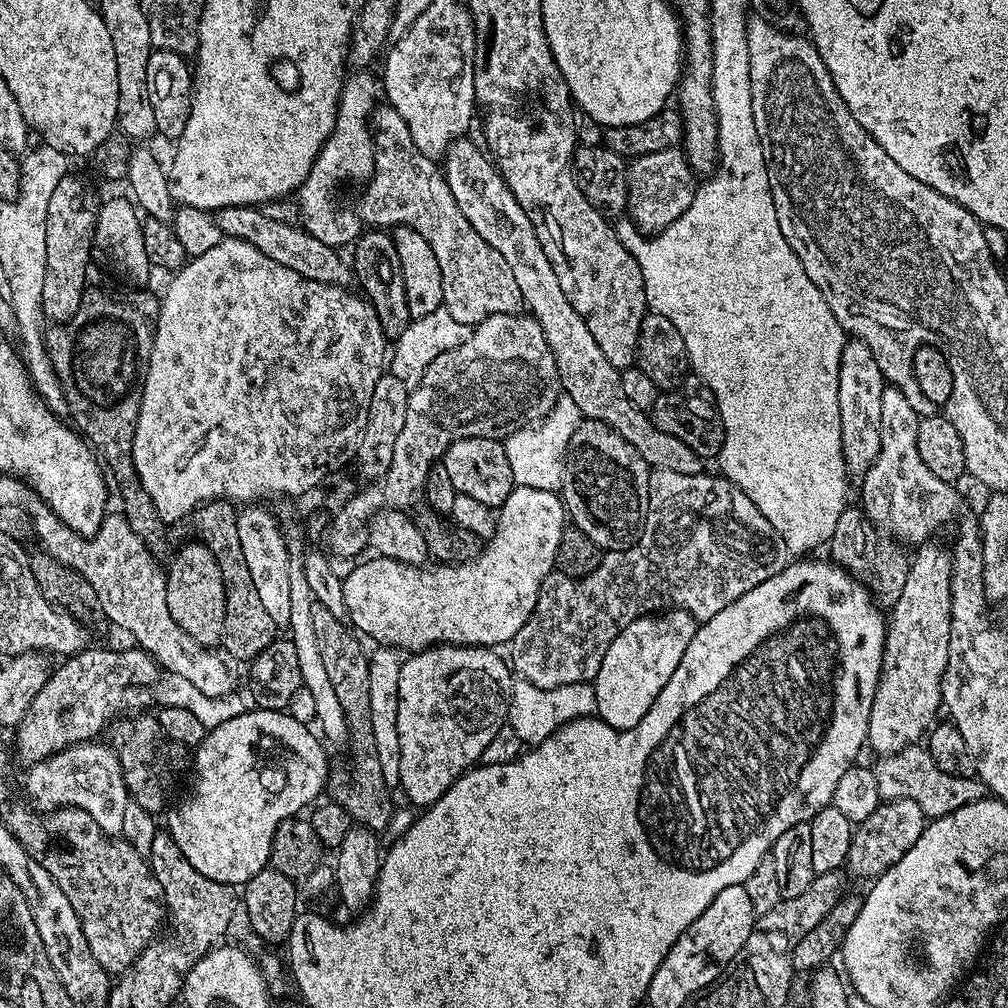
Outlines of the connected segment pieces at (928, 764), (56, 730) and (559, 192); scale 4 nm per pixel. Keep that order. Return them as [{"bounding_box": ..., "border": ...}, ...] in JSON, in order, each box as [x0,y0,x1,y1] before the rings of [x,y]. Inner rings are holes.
[{"bounding_box":[874,743,989,817],"border":[[[914,743],[903,748],[893,756],[881,756],[875,761],[874,771],[878,778],[878,790],[881,801],[909,800],[922,806],[925,817],[945,816],[975,800],[983,800],[989,795],[988,787],[975,775],[951,776],[938,766],[934,766],[934,758],[930,758],[927,747]]]},{"bounding_box":[14,646,162,762],"border":[[[89,646],[84,649],[83,652],[79,652],[78,654],[74,654],[73,656],[67,657],[63,661],[64,664],[60,669],[53,671],[51,675],[48,677],[48,681],[46,682],[46,686],[42,686],[42,690],[38,692],[38,698],[34,698],[34,702],[30,702],[30,710],[26,710],[26,714],[22,719],[20,719],[20,723],[18,727],[15,729],[16,732],[16,744],[14,740],[14,748],[20,751],[20,756],[24,760],[28,760],[27,762],[35,762],[37,760],[45,760],[47,756],[53,756],[55,752],[60,752],[64,748],[69,748],[71,744],[78,744],[81,742],[91,741],[93,738],[99,737],[96,736],[100,731],[104,728],[104,723],[107,720],[115,721],[117,717],[121,714],[119,712],[124,712],[127,708],[136,708],[132,710],[148,710],[148,708],[152,704],[154,704],[154,689],[157,687],[158,681],[161,679],[162,672],[158,667],[155,659],[153,659],[152,655],[139,646],[131,646],[132,648],[128,648],[125,652],[115,652],[112,648],[95,648],[95,646]]]},{"bounding_box":[516,180,648,370],"border":[[[546,180],[544,184],[520,184],[516,198],[523,203],[525,209],[530,210],[533,217],[538,218],[535,223],[536,230],[540,233],[542,250],[548,255],[550,266],[558,274],[558,286],[562,286],[574,310],[578,310],[590,334],[594,334],[594,342],[598,342],[598,350],[606,354],[606,362],[613,364],[617,370],[633,367],[636,360],[638,330],[648,299],[644,293],[642,270],[628,253],[626,246],[622,246],[622,242],[616,236],[615,227],[609,223],[604,213],[588,206],[588,201],[581,197],[577,185],[573,188],[568,188],[568,184],[552,186],[550,180]]]}]

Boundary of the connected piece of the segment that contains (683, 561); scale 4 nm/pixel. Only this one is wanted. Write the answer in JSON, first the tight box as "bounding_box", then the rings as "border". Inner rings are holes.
{"bounding_box":[510,468,786,688],"border":[[[652,468],[648,474],[648,512],[664,516],[668,537],[664,544],[668,549],[660,552],[656,544],[648,552],[608,550],[600,557],[600,565],[580,579],[563,576],[553,570],[542,582],[538,602],[522,630],[512,639],[510,664],[519,679],[539,688],[557,688],[567,684],[586,684],[595,681],[598,666],[610,650],[610,642],[618,638],[620,631],[640,616],[655,614],[661,610],[681,608],[698,622],[714,618],[718,610],[726,610],[730,602],[742,598],[754,586],[774,578],[784,568],[786,553],[782,538],[766,522],[762,510],[742,494],[737,484],[732,484],[723,474],[674,474],[674,470]]]}

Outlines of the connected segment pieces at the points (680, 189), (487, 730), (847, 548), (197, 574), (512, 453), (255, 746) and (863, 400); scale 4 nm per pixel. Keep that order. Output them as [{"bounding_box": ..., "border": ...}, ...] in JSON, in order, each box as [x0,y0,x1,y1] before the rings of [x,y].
[{"bounding_box":[626,147,698,234],"border":[[[679,147],[658,150],[658,154],[642,154],[637,160],[627,165],[628,169],[628,199],[626,212],[633,224],[645,234],[655,234],[666,226],[670,226],[690,206],[698,187],[694,179],[694,173],[684,159],[684,153]]]},{"bounding_box":[398,644,514,810],"border":[[[437,644],[409,655],[401,663],[398,678],[398,746],[400,747],[399,791],[408,795],[407,803],[423,810],[433,804],[453,782],[483,757],[494,734],[508,719],[508,695],[514,679],[509,661],[491,648]]]},{"bounding_box":[826,506,909,605],"border":[[[846,506],[842,510],[834,526],[834,534],[826,545],[827,555],[831,563],[843,568],[853,580],[859,580],[872,593],[877,605],[896,604],[902,595],[902,586],[906,586],[909,557],[904,557],[905,549],[897,541],[869,520],[863,507],[852,507]]]},{"bounding_box":[166,542,226,646],"border":[[[199,542],[184,544],[176,552],[176,557],[166,564],[166,605],[170,608],[170,616],[186,632],[190,638],[194,638],[205,646],[216,646],[216,643],[223,641],[226,636],[226,594],[222,582],[222,570],[218,570],[218,562],[209,548]]]},{"bounding_box":[503,395,581,493],"border":[[[561,395],[548,415],[539,421],[537,428],[525,426],[516,429],[503,441],[506,458],[510,458],[510,474],[513,485],[534,490],[559,493],[560,483],[566,480],[566,453],[568,443],[576,427],[580,425],[581,414],[574,406],[574,398]]]},{"bounding_box":[166,708,328,886],"border":[[[256,708],[251,711],[243,710],[217,728],[205,731],[204,741],[194,750],[196,789],[189,800],[182,801],[167,813],[166,830],[174,842],[178,842],[178,850],[182,850],[186,862],[190,862],[198,874],[206,874],[206,878],[214,882],[233,886],[247,884],[254,874],[269,867],[274,830],[286,818],[301,815],[305,811],[303,808],[307,809],[317,799],[315,796],[328,780],[325,745],[309,725],[298,722],[284,710],[271,712]]]},{"bounding_box":[838,339,885,474],"border":[[[849,339],[842,350],[838,370],[838,418],[842,430],[844,467],[849,473],[863,474],[878,454],[882,390],[885,386],[882,370],[864,340]]]}]

